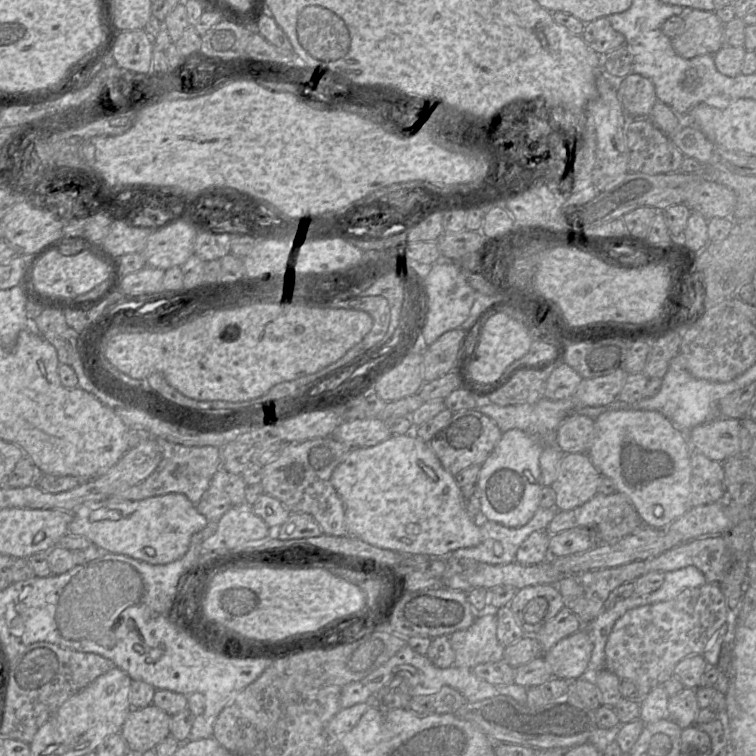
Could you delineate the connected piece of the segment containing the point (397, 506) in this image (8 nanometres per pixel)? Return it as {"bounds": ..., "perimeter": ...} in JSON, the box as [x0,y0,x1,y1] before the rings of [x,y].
{"bounds":[331,432,481,557],"perimeter":[[[413,432],[405,435],[391,435],[387,440],[372,447],[348,450],[344,460],[333,471],[331,484],[344,505],[346,534],[373,546],[402,554],[446,557],[459,548],[474,547],[481,542],[480,519],[473,518],[467,513],[462,499],[462,491],[457,485],[455,477],[443,468],[439,459],[430,448],[429,443],[420,440]]]}

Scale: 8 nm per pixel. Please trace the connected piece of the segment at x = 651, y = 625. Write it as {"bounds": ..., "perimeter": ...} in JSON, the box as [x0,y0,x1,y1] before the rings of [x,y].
{"bounds":[605,582,730,703],"perimeter":[[[706,582],[699,587],[687,588],[674,599],[639,606],[625,612],[614,624],[605,646],[605,669],[621,680],[629,680],[638,690],[639,703],[653,688],[663,685],[673,676],[676,664],[691,654],[702,654],[709,648],[709,641],[724,625],[730,609],[719,584]]]}

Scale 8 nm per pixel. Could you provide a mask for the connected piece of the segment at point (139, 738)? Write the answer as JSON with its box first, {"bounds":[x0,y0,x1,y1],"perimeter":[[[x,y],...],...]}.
{"bounds":[120,704,171,754],"perimeter":[[[151,704],[131,709],[120,731],[130,754],[141,754],[154,748],[170,736],[171,718],[165,711]]]}

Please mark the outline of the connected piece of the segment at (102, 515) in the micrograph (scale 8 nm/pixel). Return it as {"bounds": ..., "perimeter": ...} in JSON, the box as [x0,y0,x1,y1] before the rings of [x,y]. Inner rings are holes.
{"bounds":[68,493,207,565],"perimeter":[[[169,493],[139,501],[86,502],[73,513],[68,533],[82,536],[112,554],[121,554],[153,565],[164,565],[182,558],[192,536],[203,530],[207,519],[183,494]]]}

